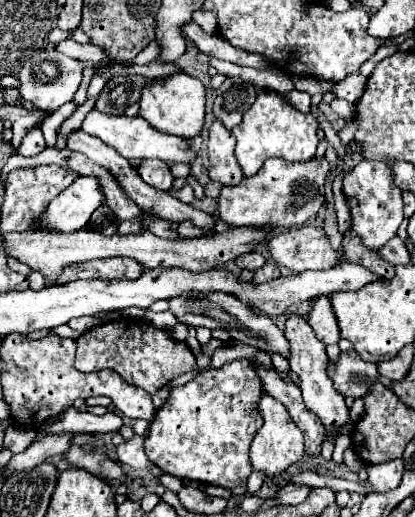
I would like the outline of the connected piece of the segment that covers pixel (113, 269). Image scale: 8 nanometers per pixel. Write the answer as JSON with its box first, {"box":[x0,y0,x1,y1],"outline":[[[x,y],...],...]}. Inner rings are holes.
{"box":[59,257,145,281],"outline":[[[111,257],[111,259],[93,259],[87,263],[69,265],[63,269],[59,281],[75,281],[75,279],[137,279],[145,269],[141,263],[129,257]]]}

